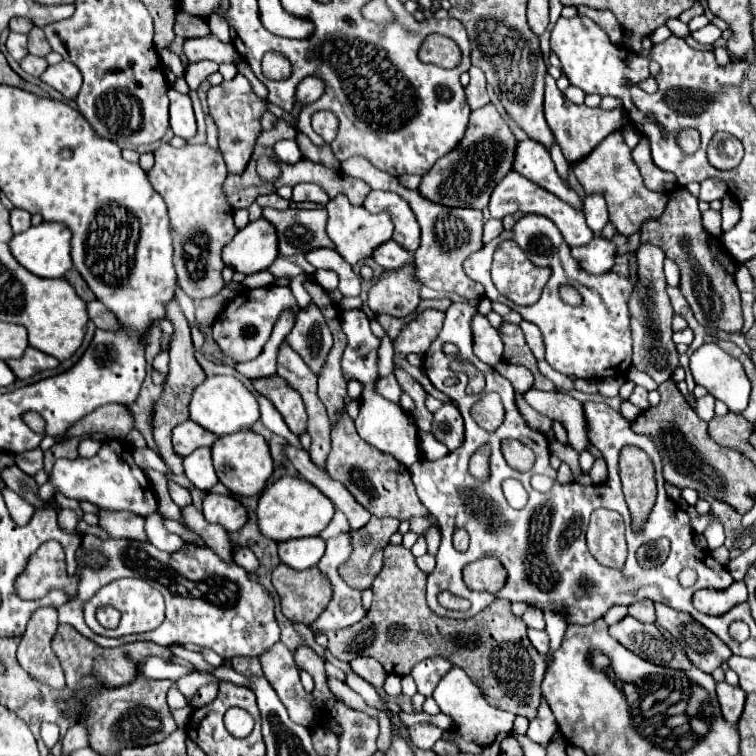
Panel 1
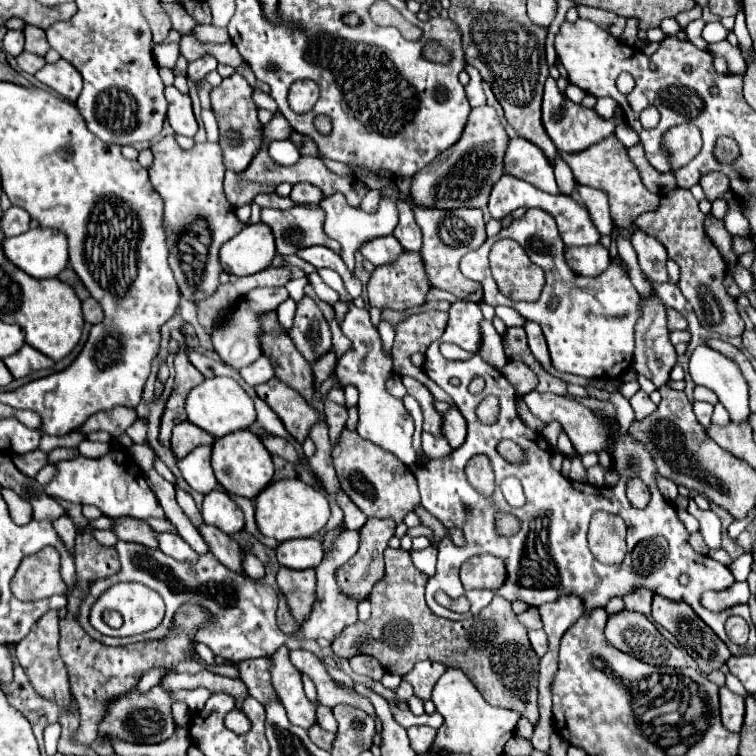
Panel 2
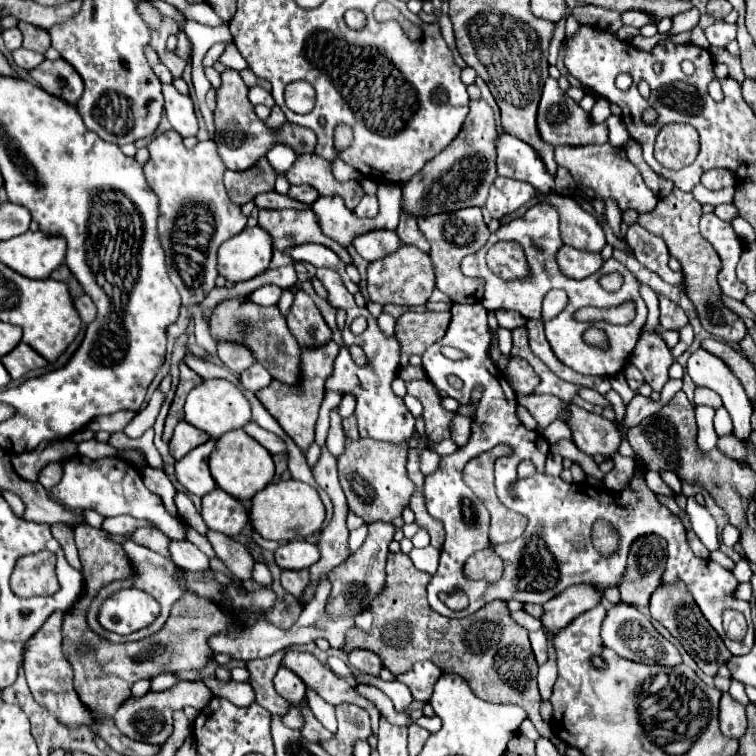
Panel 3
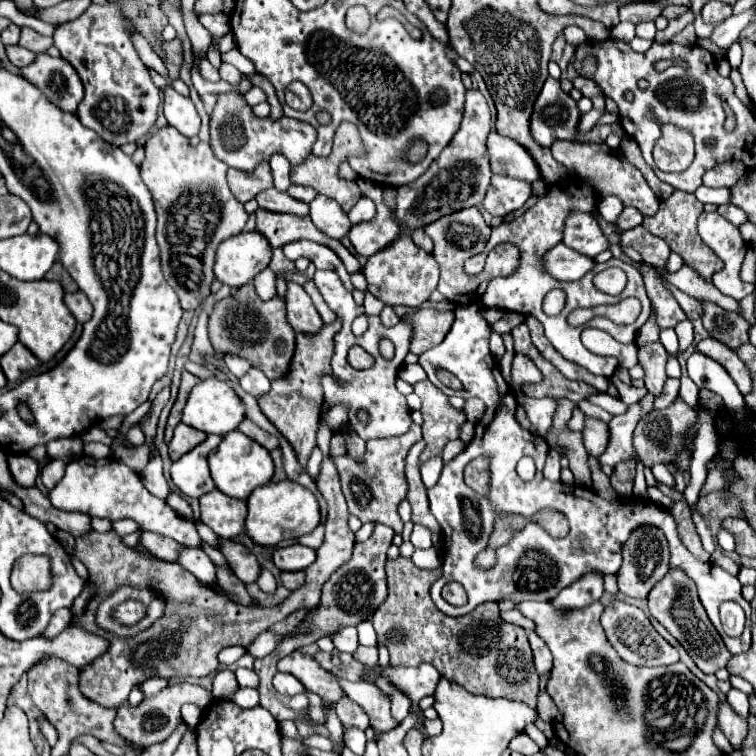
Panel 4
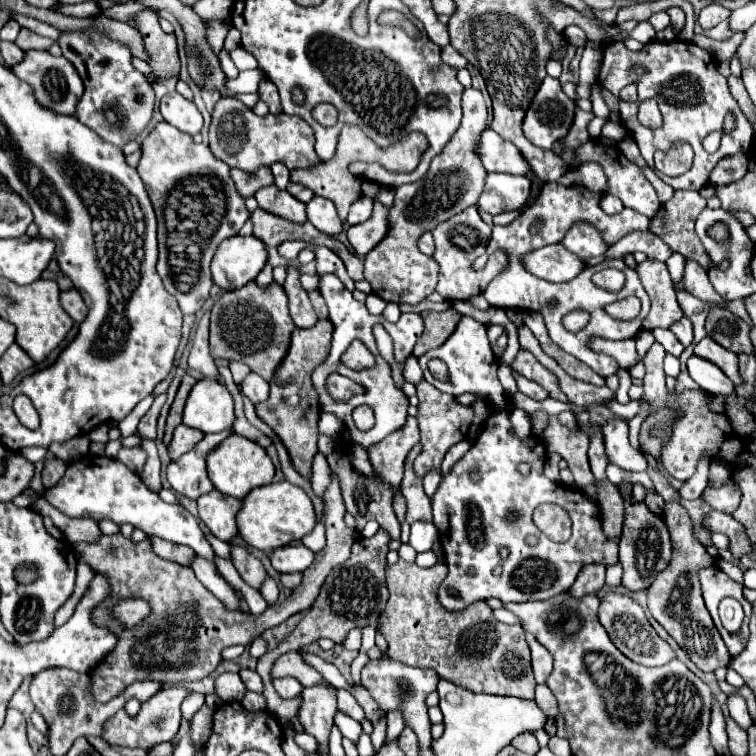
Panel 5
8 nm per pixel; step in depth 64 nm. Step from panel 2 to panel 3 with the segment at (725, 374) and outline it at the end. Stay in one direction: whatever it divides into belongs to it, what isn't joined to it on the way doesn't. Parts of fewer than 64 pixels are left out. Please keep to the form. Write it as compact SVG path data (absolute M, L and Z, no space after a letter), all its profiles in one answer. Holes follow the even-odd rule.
M698 348L688 358L688 374L696 386L706 386L720 394L724 408L734 422L734 434L740 440L748 440L752 434L750 418L754 410L744 388L740 382L736 382L736 376L730 372L730 368L710 352Z

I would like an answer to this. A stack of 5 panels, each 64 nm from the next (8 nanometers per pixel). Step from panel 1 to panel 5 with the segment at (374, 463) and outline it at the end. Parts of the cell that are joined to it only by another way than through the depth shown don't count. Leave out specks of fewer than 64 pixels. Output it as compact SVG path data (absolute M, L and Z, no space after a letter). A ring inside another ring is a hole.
M408 416L406 424L392 432L384 442L372 446L368 450L368 458L376 470L376 474L386 480L390 486L398 488L404 474L404 458L414 444L418 444L418 424L416 418ZM330 454L328 464L330 464L332 472L338 476L346 510L356 518L356 532L360 534L368 520L376 520L380 524L380 528L388 532L390 540L398 540L400 538L400 522L396 518L394 510L392 510L392 492L390 492L390 488L380 484L380 482L374 482L374 480L362 476L362 474L358 474L352 468L350 460L346 456L342 456L342 454Z

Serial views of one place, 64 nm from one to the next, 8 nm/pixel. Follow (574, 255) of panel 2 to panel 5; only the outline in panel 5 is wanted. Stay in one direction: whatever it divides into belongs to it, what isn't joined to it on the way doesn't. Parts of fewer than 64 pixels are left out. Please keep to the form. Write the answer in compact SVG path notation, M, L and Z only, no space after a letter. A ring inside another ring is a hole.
M562 244L532 250L522 258L522 264L530 274L548 282L568 282L584 268L584 262L566 252Z

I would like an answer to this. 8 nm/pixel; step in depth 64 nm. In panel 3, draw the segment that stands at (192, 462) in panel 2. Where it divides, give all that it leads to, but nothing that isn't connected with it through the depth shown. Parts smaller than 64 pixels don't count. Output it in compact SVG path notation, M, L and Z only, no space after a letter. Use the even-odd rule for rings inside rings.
M210 438L208 442L200 444L198 448L194 448L192 452L188 452L184 458L176 462L174 466L176 478L186 488L186 492L204 496L216 488L216 482L210 476L210 468L208 468L208 456L214 450L214 446L216 440Z

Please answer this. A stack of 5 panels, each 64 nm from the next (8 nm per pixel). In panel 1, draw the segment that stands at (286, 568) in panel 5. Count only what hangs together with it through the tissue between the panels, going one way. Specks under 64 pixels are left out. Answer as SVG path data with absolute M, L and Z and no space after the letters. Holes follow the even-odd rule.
M296 538L278 544L280 562L294 570L306 570L320 562L326 550L326 542L322 538Z

